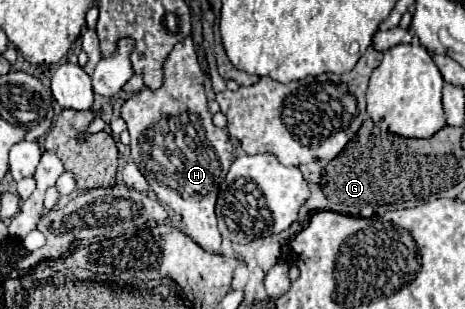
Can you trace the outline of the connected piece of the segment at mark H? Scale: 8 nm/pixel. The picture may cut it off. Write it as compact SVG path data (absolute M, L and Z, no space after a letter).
M186 37L178 45L174 45L174 49L170 51L162 67L164 67L164 83L160 89L156 91L142 89L140 93L132 95L122 105L122 117L132 137L132 143L130 143L132 159L136 167L140 169L140 173L146 177L150 189L158 195L158 199L182 217L184 233L208 253L222 253L222 245L220 245L222 239L216 227L214 205L216 205L220 183L224 181L228 167L234 161L232 143L230 143L230 137L212 123L212 113L206 107L208 99L204 93L204 73L198 65L192 37Z

